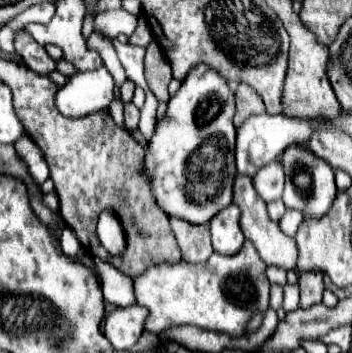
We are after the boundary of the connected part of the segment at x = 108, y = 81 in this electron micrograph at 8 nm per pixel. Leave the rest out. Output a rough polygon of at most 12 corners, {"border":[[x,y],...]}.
{"border":[[105,66],[79,72],[61,86],[63,116],[87,116],[111,104]]}

